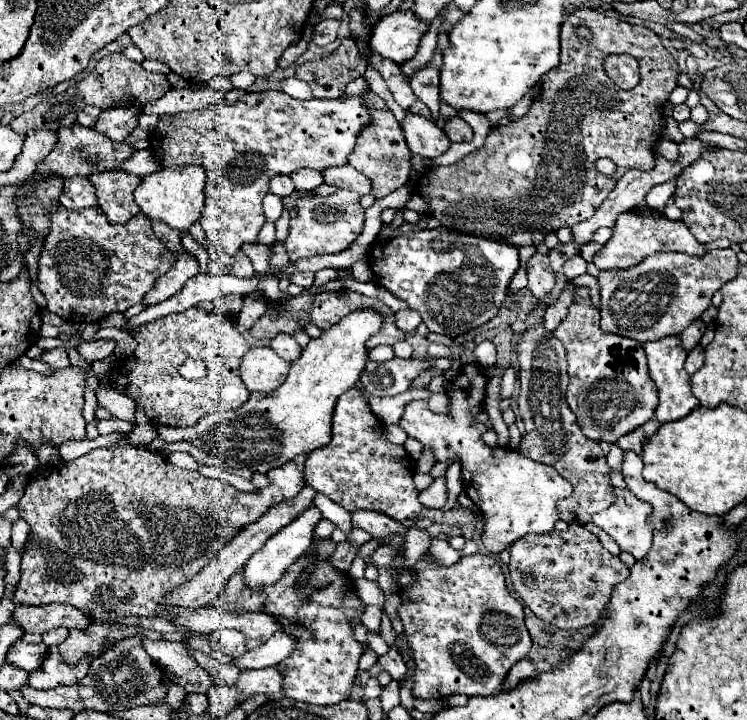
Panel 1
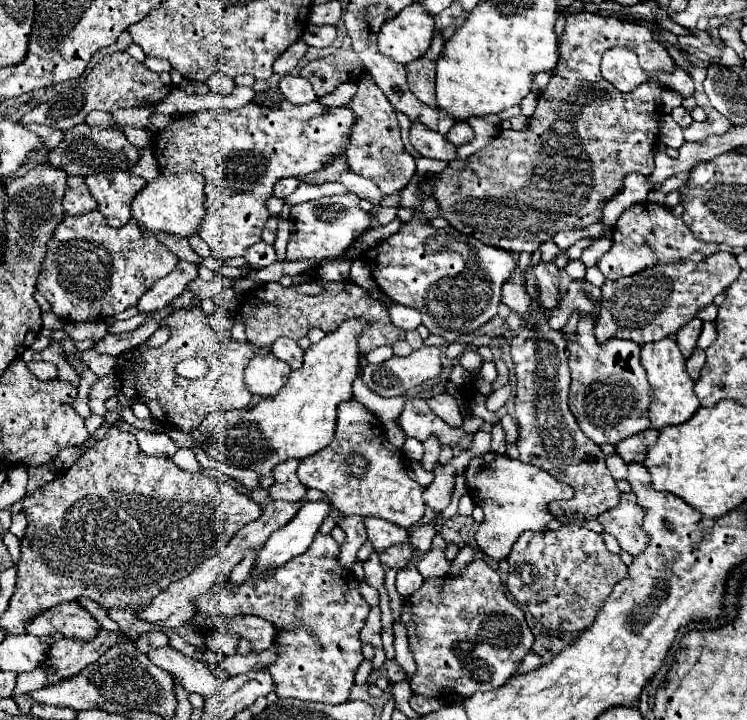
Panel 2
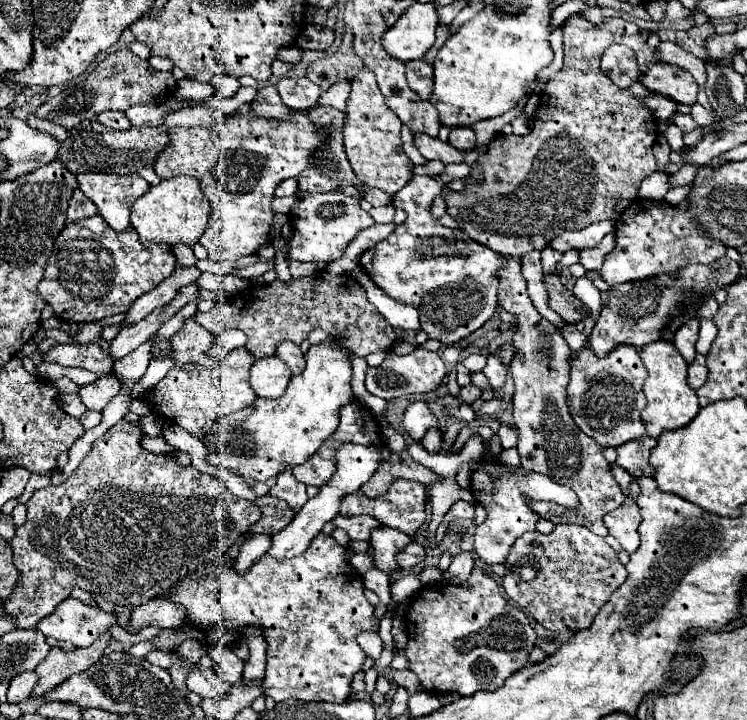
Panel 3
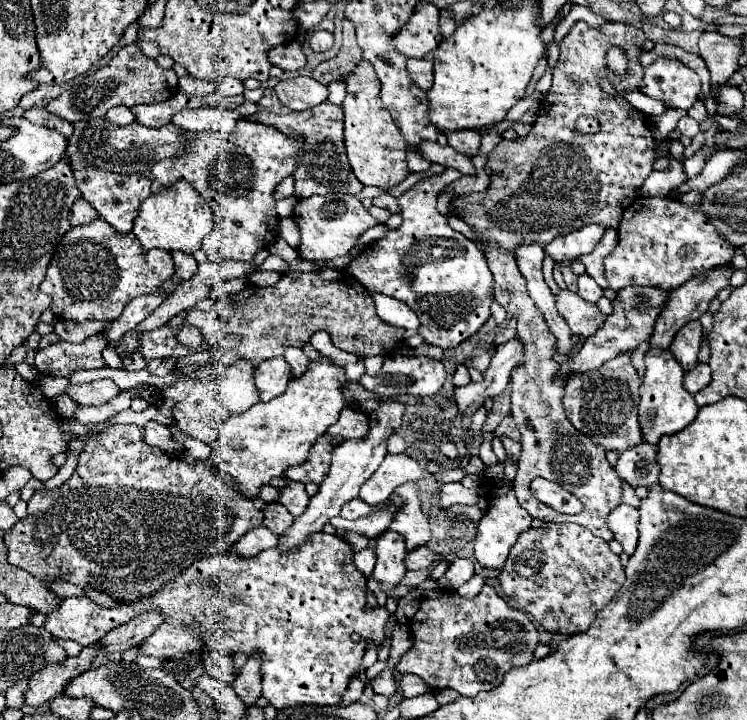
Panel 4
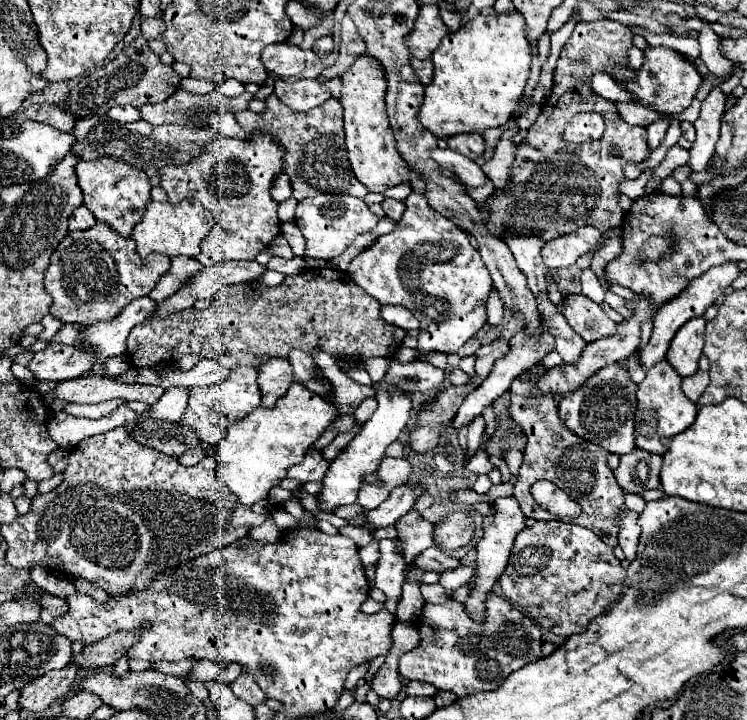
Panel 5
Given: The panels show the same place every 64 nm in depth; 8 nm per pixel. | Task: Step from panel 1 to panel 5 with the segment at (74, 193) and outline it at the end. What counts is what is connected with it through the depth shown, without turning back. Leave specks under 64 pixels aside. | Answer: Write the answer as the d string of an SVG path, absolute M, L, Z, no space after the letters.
M80 206L76 208L76 212L70 216L68 220L68 230L70 232L76 232L76 230L88 230L96 224L96 218L92 216L92 212L88 212L88 208Z

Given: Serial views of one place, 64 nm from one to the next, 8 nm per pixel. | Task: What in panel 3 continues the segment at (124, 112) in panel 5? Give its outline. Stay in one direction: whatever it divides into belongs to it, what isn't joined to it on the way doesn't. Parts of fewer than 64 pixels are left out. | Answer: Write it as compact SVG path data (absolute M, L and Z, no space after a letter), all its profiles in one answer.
M108 110L108 112L100 114L100 116L98 116L98 122L102 122L102 124L108 126L108 128L110 128L110 126L112 126L112 128L118 128L118 130L124 130L124 128L131 126L128 118L126 118L126 114L120 112L120 110Z

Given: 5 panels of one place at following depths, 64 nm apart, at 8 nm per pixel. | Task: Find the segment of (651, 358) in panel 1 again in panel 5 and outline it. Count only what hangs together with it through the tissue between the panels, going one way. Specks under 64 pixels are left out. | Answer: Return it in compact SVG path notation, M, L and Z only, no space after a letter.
M666 360L656 364L656 368L648 370L644 382L638 384L638 392L636 392L638 406L634 414L636 448L662 456L664 452L668 452L668 446L664 446L660 440L676 436L678 432L684 432L694 422L698 408L692 404L692 400L684 396L684 392L680 390L680 384L682 384L682 378Z

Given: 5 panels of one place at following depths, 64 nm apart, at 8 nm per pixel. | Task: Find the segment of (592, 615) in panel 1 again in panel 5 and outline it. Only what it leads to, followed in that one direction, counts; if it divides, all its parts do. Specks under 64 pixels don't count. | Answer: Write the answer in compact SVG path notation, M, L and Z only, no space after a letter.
M550 520L518 532L510 562L498 582L504 596L518 604L524 614L552 634L568 638L586 632L590 620L620 596L624 578L626 572L612 548L598 536L582 526Z

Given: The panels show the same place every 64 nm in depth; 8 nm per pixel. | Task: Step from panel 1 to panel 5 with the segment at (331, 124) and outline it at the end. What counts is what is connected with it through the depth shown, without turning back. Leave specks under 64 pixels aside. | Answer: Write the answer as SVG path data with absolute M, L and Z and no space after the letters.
M258 132L252 136L250 142L240 142L234 138L220 138L220 140L212 142L192 164L160 168L160 186L166 190L168 202L178 204L178 202L190 198L190 200L198 200L206 210L212 212L216 224L210 230L210 234L202 246L202 252L206 256L210 256L218 262L254 260L280 234L280 220L276 216L278 202L274 202L270 196L272 178L276 176L276 172L282 172L280 146L276 144L276 140L272 140L272 136L264 136Z

